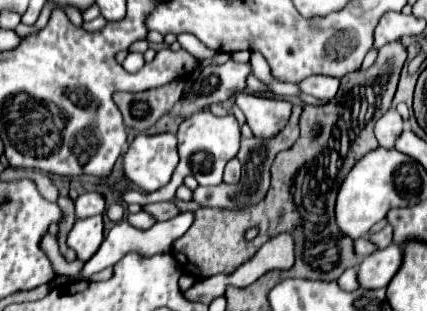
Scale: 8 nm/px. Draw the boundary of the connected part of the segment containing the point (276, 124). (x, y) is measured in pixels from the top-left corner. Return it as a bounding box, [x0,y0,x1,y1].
[236,94,292,140]

